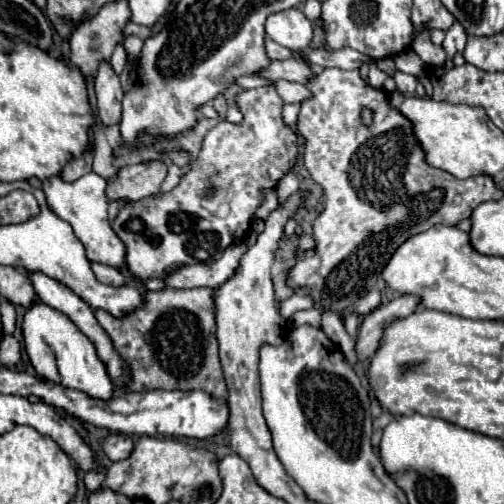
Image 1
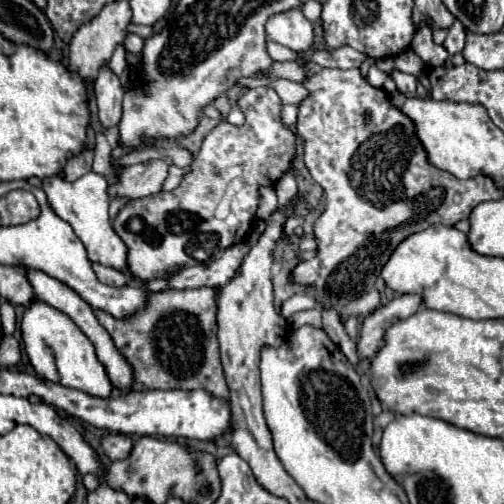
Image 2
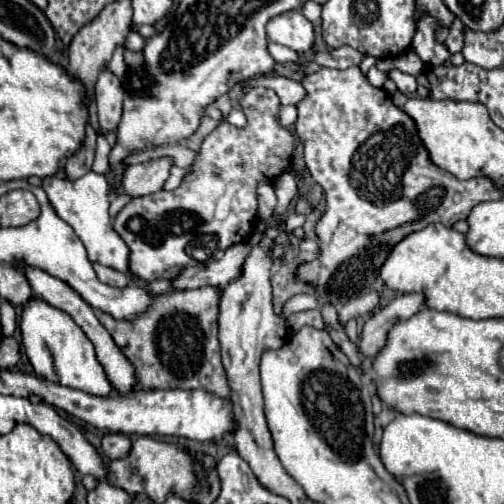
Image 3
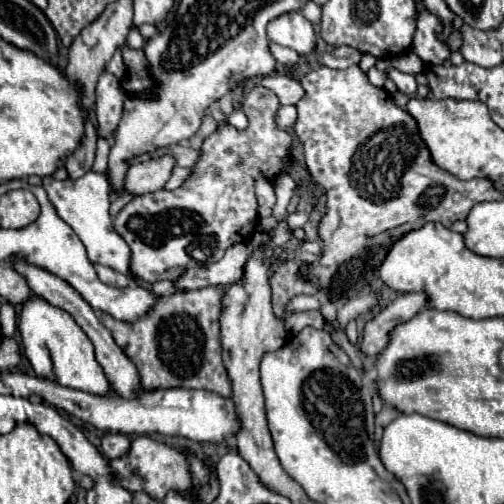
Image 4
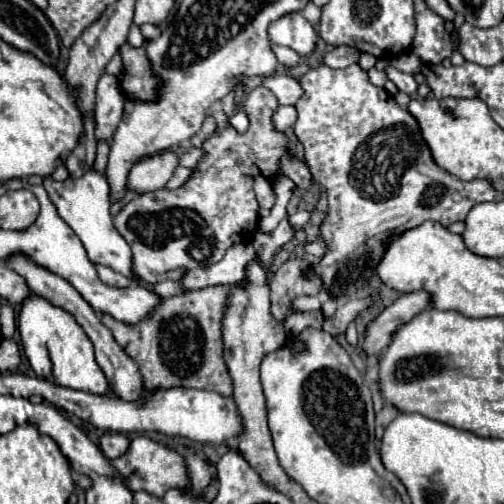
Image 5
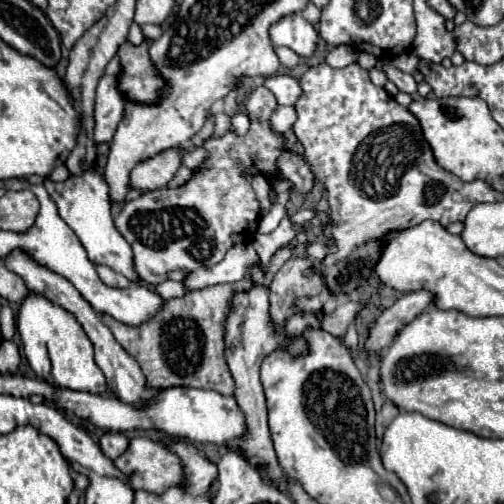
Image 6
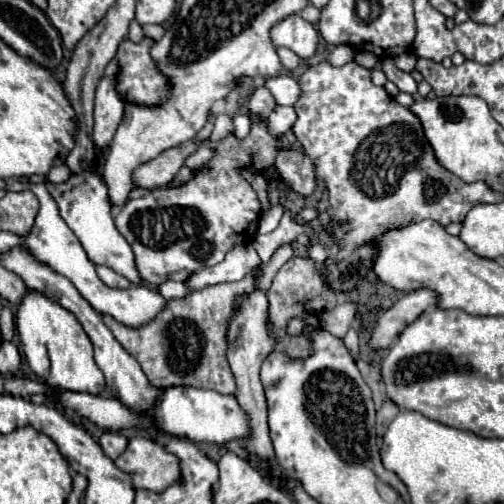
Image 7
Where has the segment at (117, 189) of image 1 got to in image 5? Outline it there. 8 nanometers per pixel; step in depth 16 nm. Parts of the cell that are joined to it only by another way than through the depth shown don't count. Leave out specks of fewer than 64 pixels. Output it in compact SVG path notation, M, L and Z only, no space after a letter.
M172 150L136 164L128 176L128 188L140 194L164 188L178 168L178 156Z

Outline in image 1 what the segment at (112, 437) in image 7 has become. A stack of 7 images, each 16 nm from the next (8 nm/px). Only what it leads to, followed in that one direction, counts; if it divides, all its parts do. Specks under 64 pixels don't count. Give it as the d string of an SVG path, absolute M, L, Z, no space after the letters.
M110 434L104 438L102 448L104 448L104 454L112 462L116 462L116 460L124 460L130 456L130 452L134 448L134 440L126 434Z

